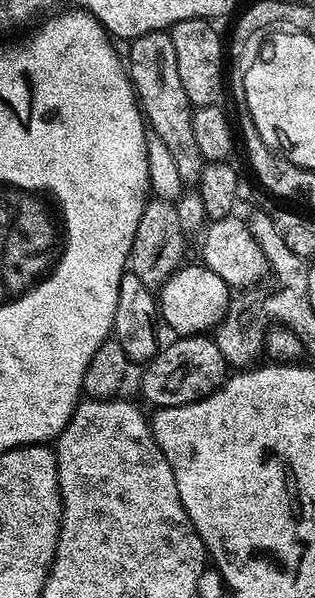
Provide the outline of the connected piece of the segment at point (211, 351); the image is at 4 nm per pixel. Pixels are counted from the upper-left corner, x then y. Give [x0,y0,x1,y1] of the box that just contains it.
[141,334,227,408]

